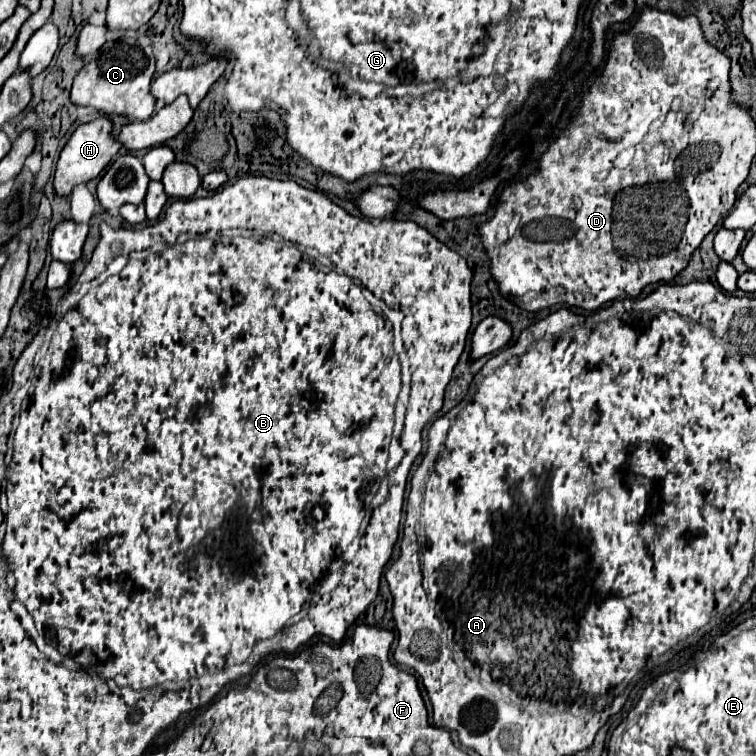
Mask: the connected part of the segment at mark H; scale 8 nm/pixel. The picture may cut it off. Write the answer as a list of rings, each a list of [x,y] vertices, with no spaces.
[[[97,117],[95,121],[83,123],[79,125],[73,135],[69,137],[69,141],[65,143],[59,161],[57,161],[57,169],[55,169],[55,191],[61,197],[71,195],[73,187],[79,183],[87,183],[95,177],[99,177],[99,173],[111,163],[111,159],[117,155],[117,151],[121,149],[121,145],[113,139],[111,135],[111,121],[107,117]]]

